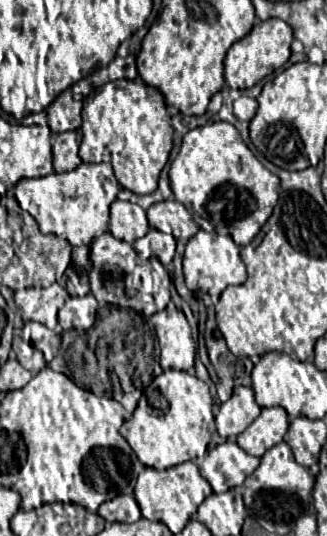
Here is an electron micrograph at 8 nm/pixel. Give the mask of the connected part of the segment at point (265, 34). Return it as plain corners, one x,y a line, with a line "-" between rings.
281,18
257,22
255,28
245,38
237,40
227,50
227,56
223,60
223,64
225,64
223,76
225,76
227,86
231,90
247,90
247,88
253,88
265,76
279,70
291,56
291,40
293,40
291,26
287,22
283,22

